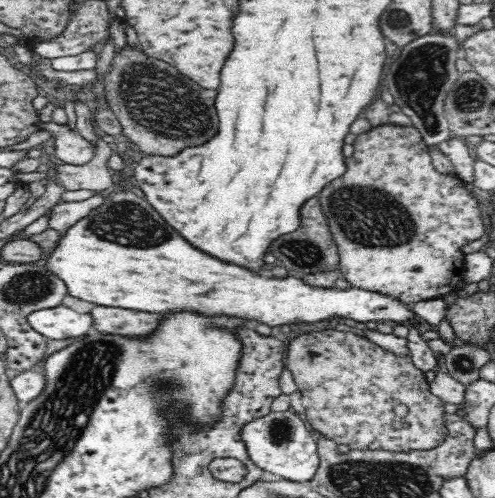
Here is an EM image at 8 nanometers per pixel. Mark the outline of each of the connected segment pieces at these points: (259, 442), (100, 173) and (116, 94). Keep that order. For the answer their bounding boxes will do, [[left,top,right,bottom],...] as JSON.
[[242,410,320,482],[54,126,112,192],[104,44,218,156]]

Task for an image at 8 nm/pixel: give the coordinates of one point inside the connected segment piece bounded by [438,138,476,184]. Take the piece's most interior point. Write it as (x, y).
(459, 152)

